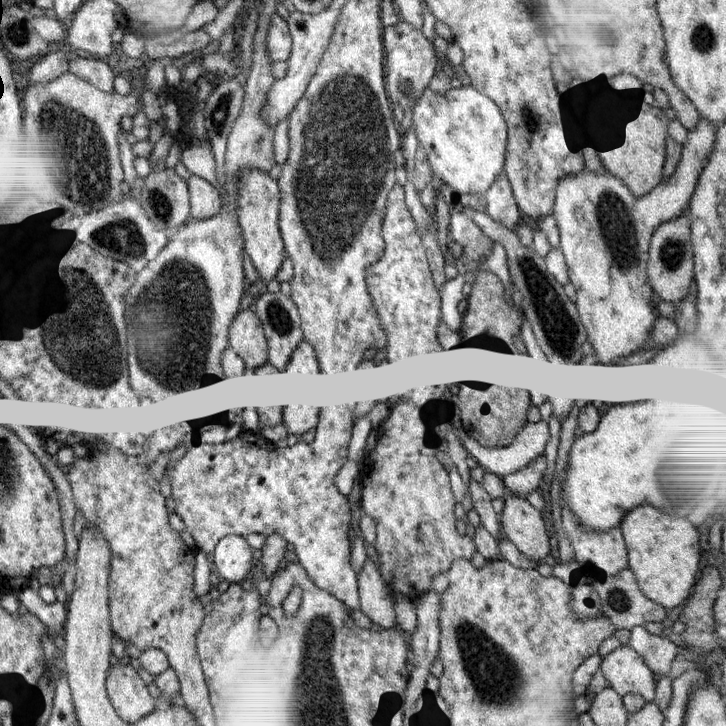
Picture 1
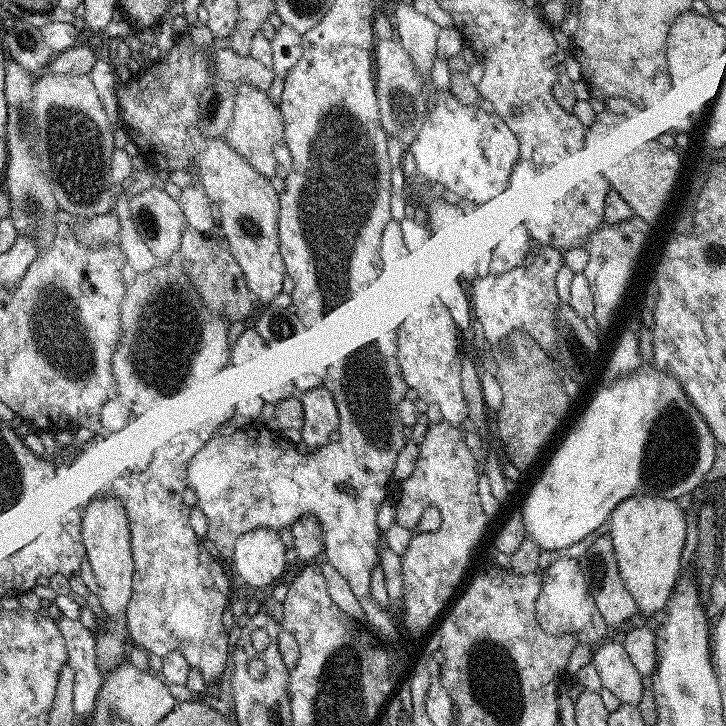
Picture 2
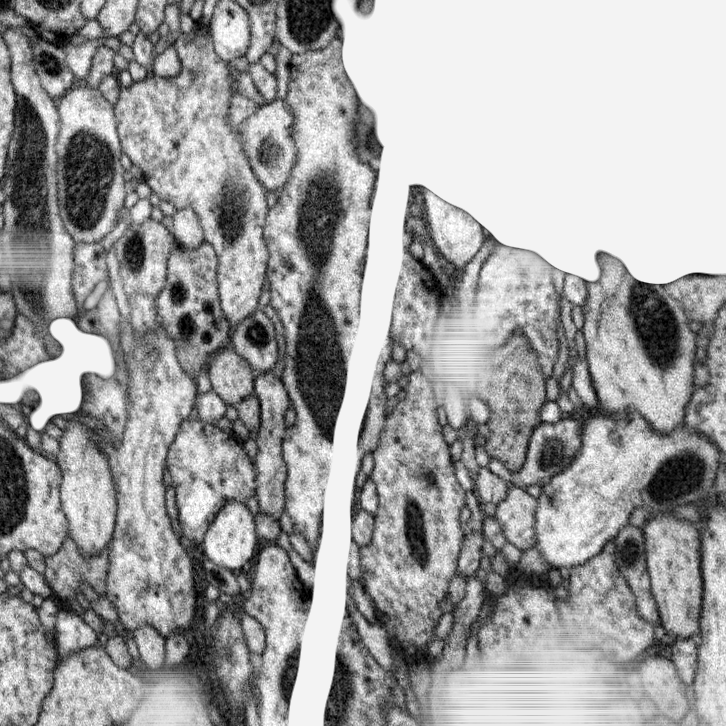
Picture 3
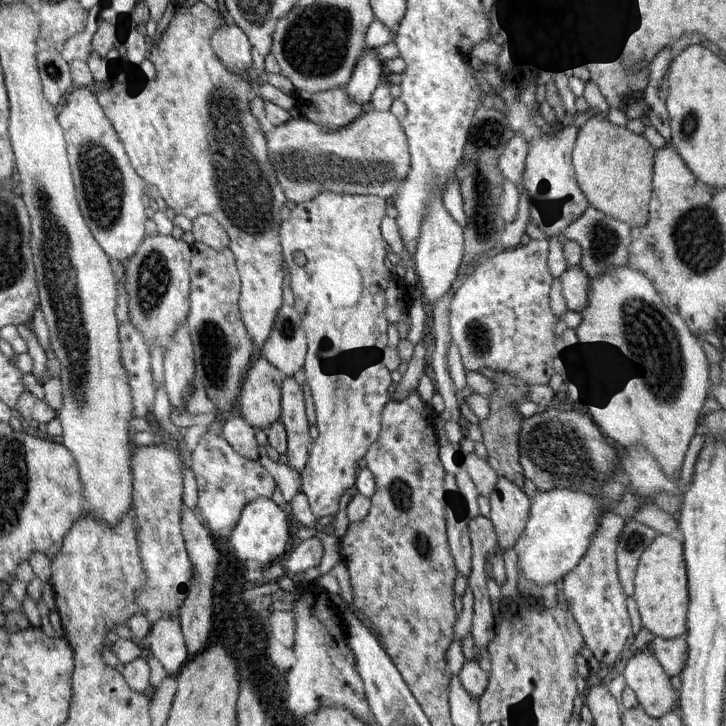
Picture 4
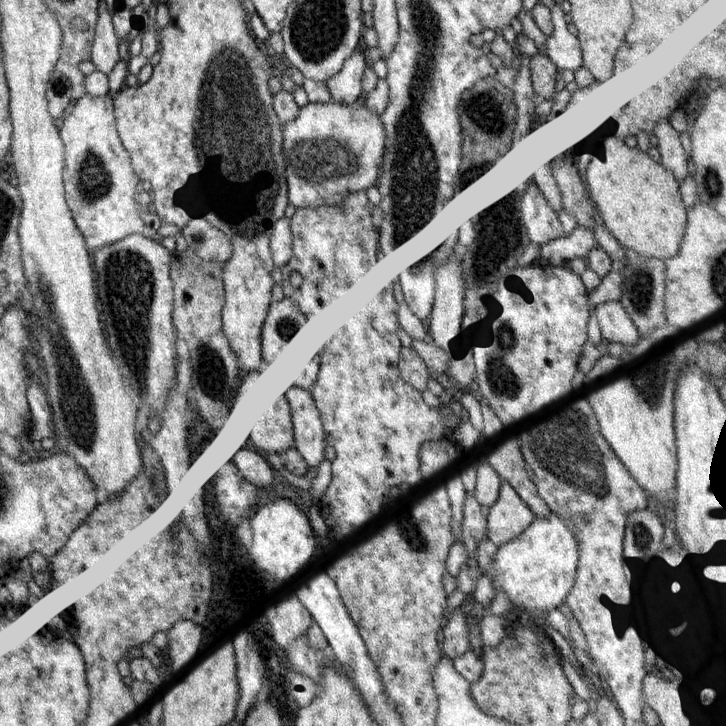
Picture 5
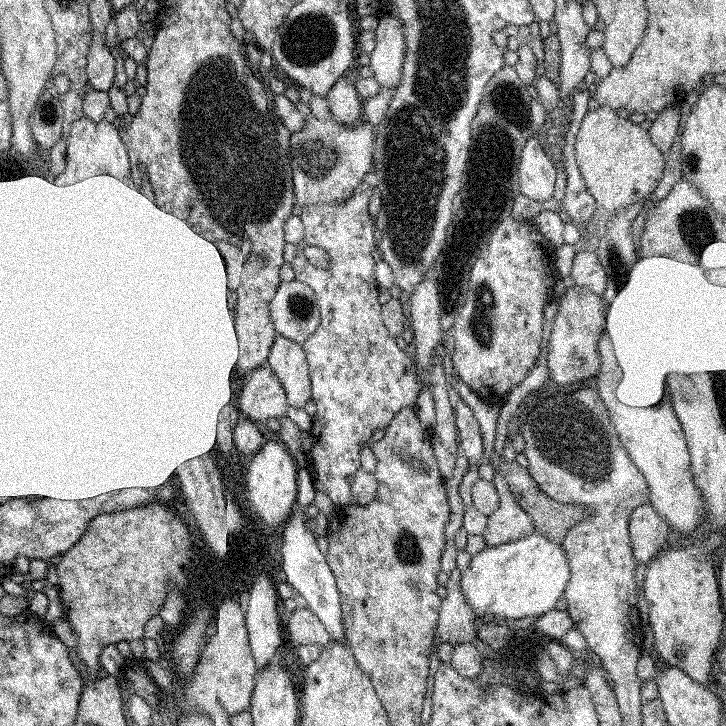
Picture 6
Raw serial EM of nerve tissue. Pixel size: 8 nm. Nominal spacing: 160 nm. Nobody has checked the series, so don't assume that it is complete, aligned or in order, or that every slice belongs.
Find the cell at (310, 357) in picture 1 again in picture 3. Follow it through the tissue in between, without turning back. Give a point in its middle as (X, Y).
(270, 391)

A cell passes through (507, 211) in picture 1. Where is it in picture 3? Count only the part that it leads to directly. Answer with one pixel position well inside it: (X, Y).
(467, 292)

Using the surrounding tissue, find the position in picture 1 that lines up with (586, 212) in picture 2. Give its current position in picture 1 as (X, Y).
(566, 185)

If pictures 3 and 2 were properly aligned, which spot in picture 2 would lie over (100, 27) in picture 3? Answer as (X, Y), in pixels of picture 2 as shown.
(88, 9)

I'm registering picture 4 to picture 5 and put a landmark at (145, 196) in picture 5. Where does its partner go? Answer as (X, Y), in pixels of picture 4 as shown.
(153, 202)

